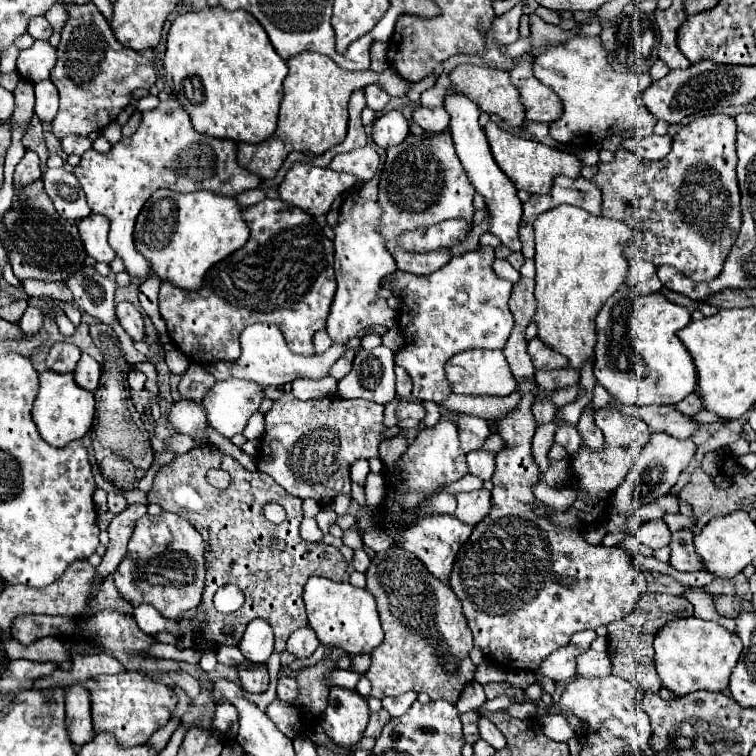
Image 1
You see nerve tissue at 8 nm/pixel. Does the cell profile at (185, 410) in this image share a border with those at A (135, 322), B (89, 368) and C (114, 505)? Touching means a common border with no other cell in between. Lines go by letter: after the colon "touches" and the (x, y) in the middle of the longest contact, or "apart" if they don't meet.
A: apart
B: apart
C: apart

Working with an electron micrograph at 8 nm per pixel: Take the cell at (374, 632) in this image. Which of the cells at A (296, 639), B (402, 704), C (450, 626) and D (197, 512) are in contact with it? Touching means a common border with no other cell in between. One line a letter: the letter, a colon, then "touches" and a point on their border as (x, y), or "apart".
A: touches (314, 632)
B: apart
C: touches (378, 618)
D: touches (303, 592)

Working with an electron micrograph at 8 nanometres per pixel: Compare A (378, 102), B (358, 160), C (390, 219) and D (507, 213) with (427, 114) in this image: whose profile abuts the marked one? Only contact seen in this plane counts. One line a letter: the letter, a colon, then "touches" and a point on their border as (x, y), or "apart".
A: apart
B: apart
C: touches (439, 132)
D: touches (448, 114)

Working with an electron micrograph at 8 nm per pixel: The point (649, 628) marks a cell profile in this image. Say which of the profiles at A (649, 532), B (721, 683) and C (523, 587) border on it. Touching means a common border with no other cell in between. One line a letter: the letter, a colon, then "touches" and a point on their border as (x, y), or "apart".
A: apart
B: touches (654, 649)
C: touches (630, 611)

